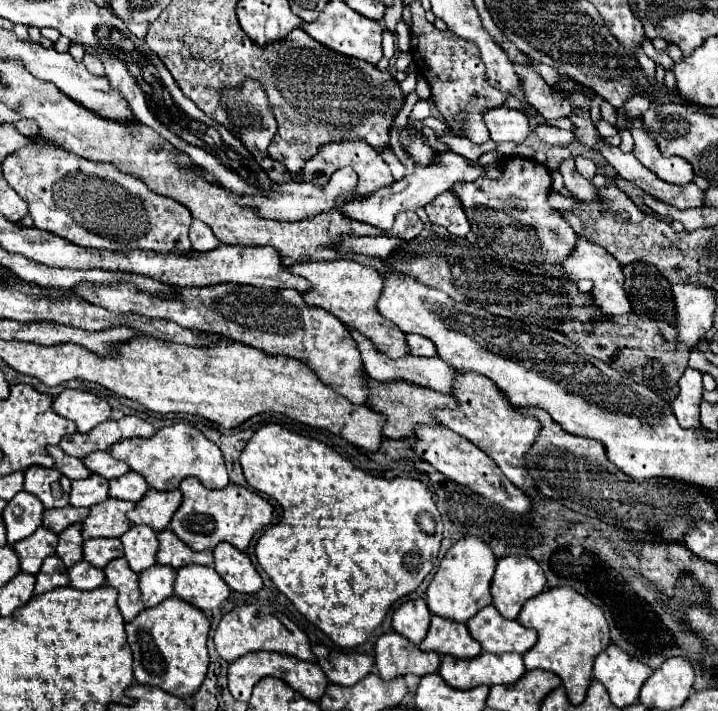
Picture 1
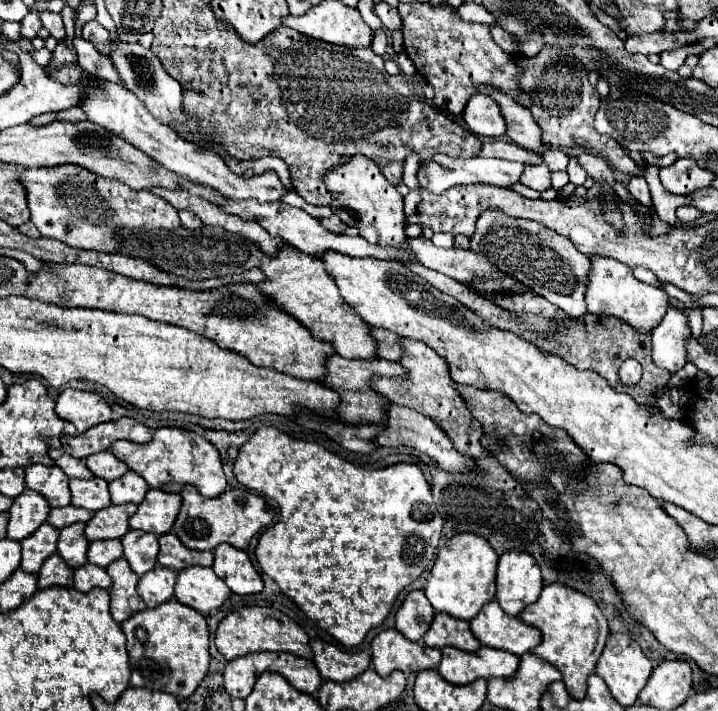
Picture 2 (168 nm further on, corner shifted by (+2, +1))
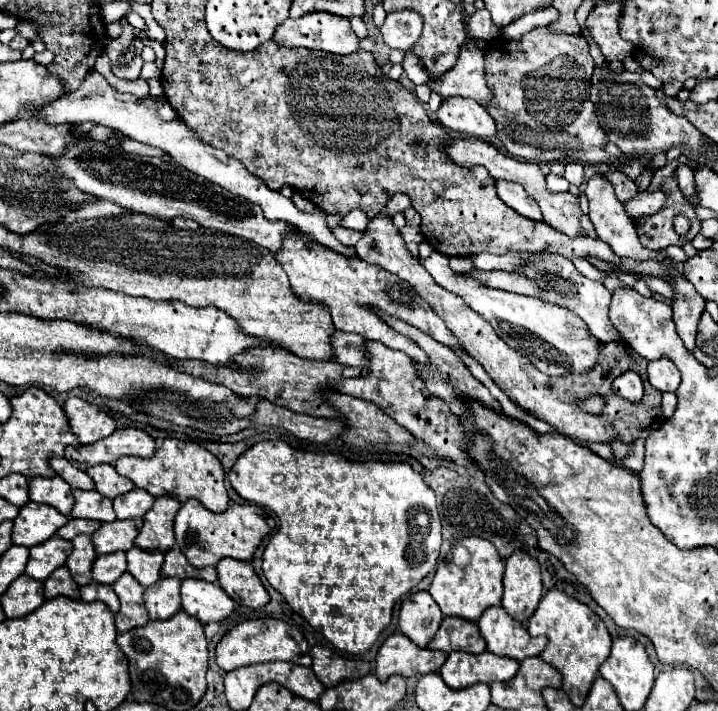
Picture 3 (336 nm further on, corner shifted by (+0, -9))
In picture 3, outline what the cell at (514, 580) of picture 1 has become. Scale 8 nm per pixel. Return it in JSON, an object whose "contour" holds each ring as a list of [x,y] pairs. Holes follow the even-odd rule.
{"contour":[[[524,552],[512,554],[506,560],[502,608],[514,620],[526,624],[526,620],[536,610],[540,598],[542,598],[542,580],[538,562]]]}

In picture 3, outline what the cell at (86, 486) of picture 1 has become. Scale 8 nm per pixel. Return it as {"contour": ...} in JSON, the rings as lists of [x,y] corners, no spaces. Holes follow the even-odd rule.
{"contour":[[[74,490],[76,504],[72,508],[72,518],[88,518],[98,522],[114,522],[116,514],[112,500],[100,496],[96,490]]]}

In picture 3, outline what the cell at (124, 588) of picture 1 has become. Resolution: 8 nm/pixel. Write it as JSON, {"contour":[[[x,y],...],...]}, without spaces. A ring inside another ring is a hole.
{"contour":[[[124,572],[122,578],[112,584],[112,588],[120,598],[120,610],[116,612],[116,630],[122,634],[144,626],[148,622],[148,612],[142,600],[144,588],[134,580],[134,576],[130,572]]]}

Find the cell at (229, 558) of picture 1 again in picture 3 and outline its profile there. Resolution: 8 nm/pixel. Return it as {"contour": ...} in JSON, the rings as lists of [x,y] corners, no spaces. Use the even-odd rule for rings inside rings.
{"contour":[[[224,558],[218,562],[216,570],[218,570],[218,582],[222,590],[234,602],[248,608],[260,608],[270,600],[266,588],[262,586],[250,562]]]}

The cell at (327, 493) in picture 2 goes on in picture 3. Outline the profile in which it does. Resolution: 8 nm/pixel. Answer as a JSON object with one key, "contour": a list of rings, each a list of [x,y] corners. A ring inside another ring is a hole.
{"contour":[[[264,440],[264,442],[254,444],[248,452],[244,452],[238,458],[238,462],[228,472],[228,480],[230,480],[232,488],[244,500],[254,502],[258,506],[266,506],[278,514],[280,528],[268,540],[268,546],[266,546],[264,556],[262,556],[264,576],[270,582],[270,586],[276,588],[284,596],[284,600],[290,604],[290,608],[294,612],[298,612],[302,618],[306,618],[306,622],[314,630],[322,632],[324,638],[328,642],[332,642],[340,652],[346,652],[346,654],[366,652],[378,640],[380,632],[390,624],[396,600],[400,600],[404,594],[412,592],[416,588],[416,584],[422,578],[426,578],[438,564],[442,538],[440,538],[440,516],[438,516],[438,508],[436,508],[436,498],[434,498],[432,488],[424,482],[424,478],[418,472],[414,472],[412,466],[406,462],[390,462],[390,464],[384,464],[384,462],[348,462],[346,458],[336,456],[336,454],[314,454],[314,452],[296,450],[282,440]]]}

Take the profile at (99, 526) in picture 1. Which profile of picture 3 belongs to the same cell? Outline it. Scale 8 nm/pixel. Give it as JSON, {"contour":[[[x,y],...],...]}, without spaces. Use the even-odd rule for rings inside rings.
{"contour":[[[130,518],[130,520],[114,520],[108,524],[102,524],[96,534],[92,534],[92,542],[96,548],[96,554],[112,554],[112,552],[126,552],[134,546],[134,538],[138,536],[138,530],[142,526],[142,518]]]}

